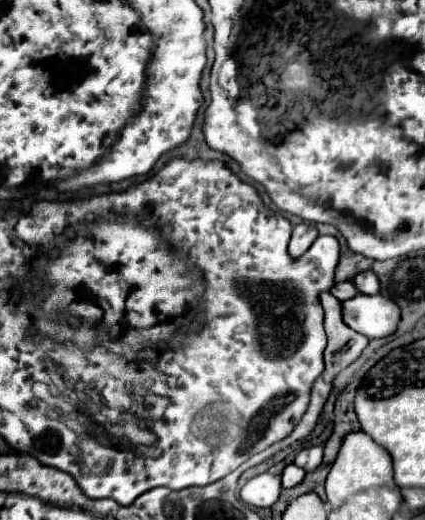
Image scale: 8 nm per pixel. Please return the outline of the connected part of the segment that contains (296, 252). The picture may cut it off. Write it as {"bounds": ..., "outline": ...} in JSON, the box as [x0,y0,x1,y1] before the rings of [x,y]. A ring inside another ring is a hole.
{"bounds":[289,222,319,258],"outline":[[[305,222],[297,224],[297,226],[293,228],[293,236],[291,236],[291,242],[289,242],[289,254],[291,254],[293,258],[303,256],[303,254],[309,250],[309,246],[315,242],[317,236],[319,236],[319,234],[317,234],[317,230],[315,230],[313,226],[309,226],[309,224],[305,224]]]}

